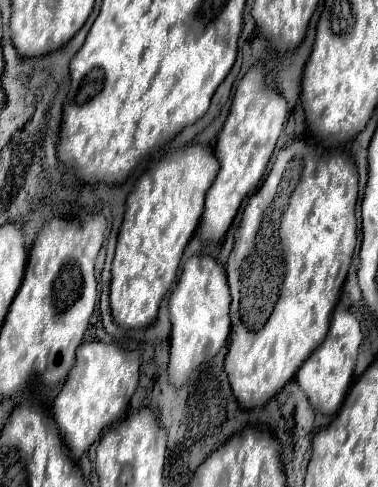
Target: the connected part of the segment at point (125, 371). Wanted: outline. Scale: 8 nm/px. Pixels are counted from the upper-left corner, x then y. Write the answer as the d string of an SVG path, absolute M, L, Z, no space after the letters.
M85 342L77 348L77 362L71 368L61 392L53 402L53 416L57 428L71 450L75 460L101 436L101 432L119 422L129 406L129 400L137 388L141 366L141 352L119 348L117 344Z

